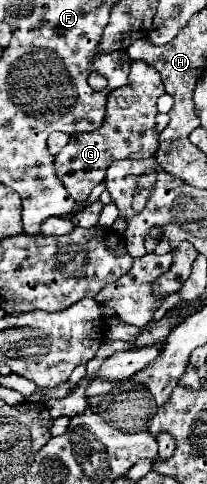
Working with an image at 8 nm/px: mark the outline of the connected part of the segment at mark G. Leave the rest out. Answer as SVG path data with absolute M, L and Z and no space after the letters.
M139 60L133 62L129 80L131 80L129 86L117 88L113 94L109 94L107 116L103 126L91 134L71 136L69 146L65 146L61 154L55 158L57 176L63 180L67 192L75 198L77 204L85 202L91 190L105 180L105 172L113 160L123 160L123 158L141 160L157 154L159 148L159 134L155 130L157 98L165 94L161 76L147 62Z

